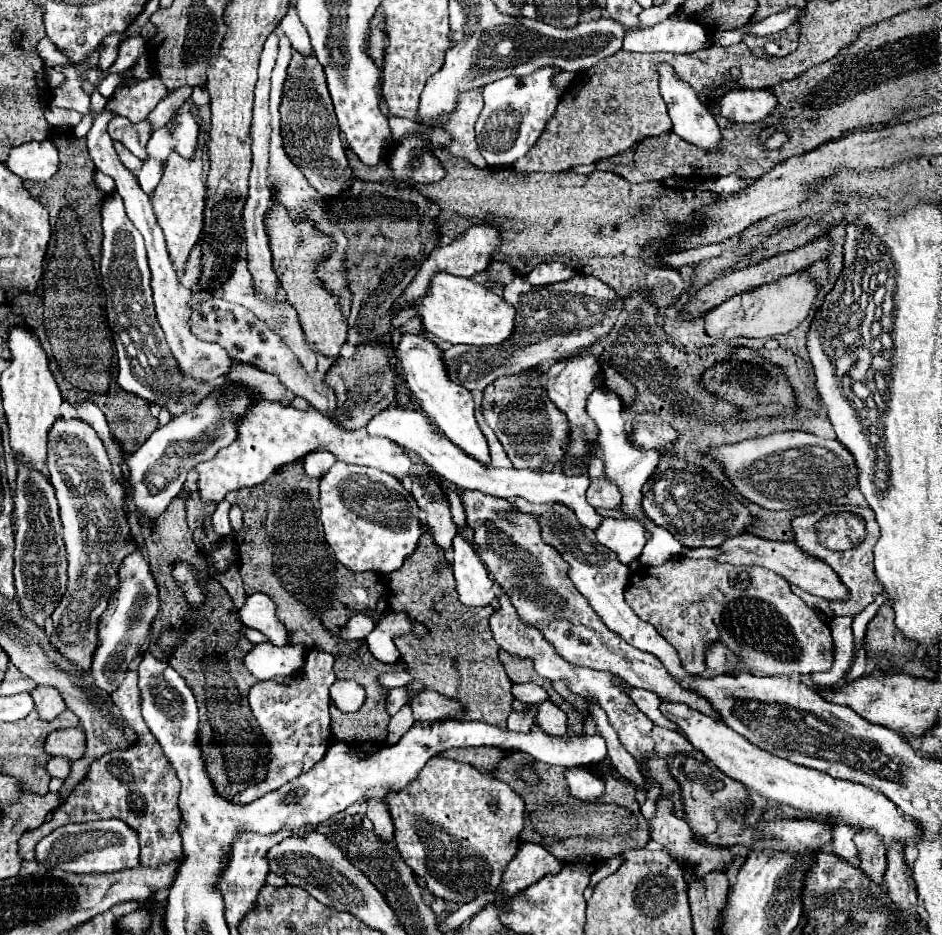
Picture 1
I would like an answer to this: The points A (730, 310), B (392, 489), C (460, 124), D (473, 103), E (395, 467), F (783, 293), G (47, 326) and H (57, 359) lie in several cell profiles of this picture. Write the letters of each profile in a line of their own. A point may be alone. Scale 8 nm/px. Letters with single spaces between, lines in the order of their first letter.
A F
B
C D
E
G H

